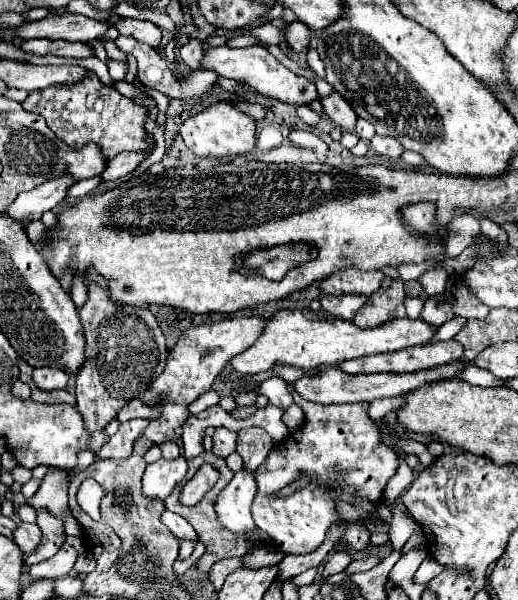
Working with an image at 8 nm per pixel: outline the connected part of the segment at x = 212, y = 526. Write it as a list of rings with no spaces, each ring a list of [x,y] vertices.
[[[179,485],[175,487],[175,491],[171,491],[171,495],[165,499],[165,507],[173,513],[179,513],[183,519],[187,519],[193,527],[197,527],[197,535],[199,535],[199,541],[205,545],[205,555],[195,563],[195,567],[201,571],[201,573],[209,573],[213,569],[213,565],[219,561],[219,559],[225,559],[225,557],[243,557],[251,547],[257,547],[257,545],[273,545],[273,541],[263,533],[263,531],[257,531],[257,535],[251,535],[251,537],[237,537],[229,531],[225,531],[221,525],[219,525],[219,519],[217,519],[217,513],[215,513],[215,497],[221,489],[211,489],[201,501],[199,505],[195,505],[193,509],[185,509],[179,501],[177,501],[177,493],[179,493]]]

